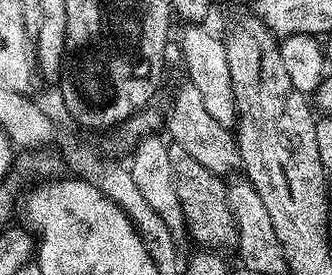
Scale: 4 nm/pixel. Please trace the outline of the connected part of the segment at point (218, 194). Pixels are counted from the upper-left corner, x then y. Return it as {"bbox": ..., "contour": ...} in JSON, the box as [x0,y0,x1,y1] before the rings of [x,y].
{"bbox":[169,143,237,253],"contour":[[[169,143],[171,157],[171,173],[175,183],[175,193],[179,193],[179,205],[183,209],[187,235],[190,235],[201,249],[225,253],[236,248],[237,226],[231,213],[231,205],[227,201],[227,183],[224,178],[211,169],[203,169],[191,153],[186,153],[180,145]]]}

